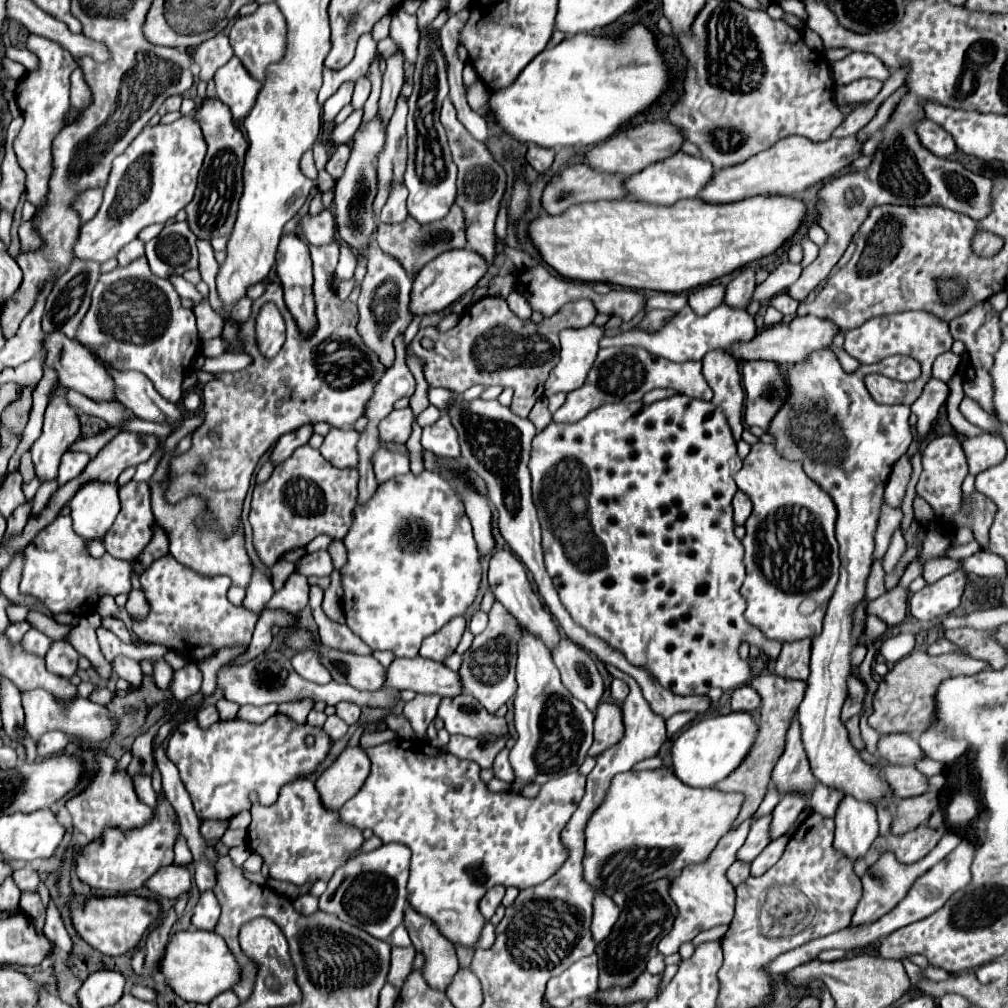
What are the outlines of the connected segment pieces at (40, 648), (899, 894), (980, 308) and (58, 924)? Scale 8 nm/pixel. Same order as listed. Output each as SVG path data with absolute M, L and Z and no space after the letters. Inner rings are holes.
M35 629L27 631L25 637L21 639L21 647L23 647L27 653L31 653L31 655L41 655L41 657L47 653L47 649L49 649L51 643L53 643L53 641L51 641L47 635L43 635L43 633L35 631Z
M945 833L941 837L941 841L935 845L935 849L921 859L921 863L913 863L913 867L901 867L901 863L897 863L895 855L893 853L885 853L881 855L873 865L869 865L869 871L867 875L863 877L863 897L855 909L855 915L853 915L853 921L851 921L851 927L863 927L867 923L875 923L879 921L885 913L889 913L909 891L909 887L913 885L913 881L923 875L925 871L929 871L935 863L939 863L941 859L945 859L957 845L959 845L959 837L955 833Z
M985 299L981 303L975 303L967 313L955 317L949 323L951 335L953 339L959 339L965 343L969 357L971 357L971 371L967 373L967 379L963 383L965 387L965 395L975 399L989 415L995 415L995 407L993 407L993 379L991 379L991 367L995 361L995 353L999 351L1001 343L1003 343L1003 335L1001 335L1001 321L999 321L999 313L991 307L991 301Z
M51 899L49 905L47 905L47 917L45 917L43 933L55 943L55 947L57 947L59 951L63 951L63 953L69 953L69 951L71 951L69 933L67 933L67 929L65 929L61 911L57 909L57 905L55 905L53 899Z

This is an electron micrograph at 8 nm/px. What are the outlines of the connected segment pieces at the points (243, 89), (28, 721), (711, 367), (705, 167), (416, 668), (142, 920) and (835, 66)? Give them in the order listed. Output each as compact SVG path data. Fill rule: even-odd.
M231 57L229 63L217 69L215 87L217 87L217 99L231 109L233 119L237 121L243 119L255 105L261 83L257 83L255 79L251 79L251 75L247 75L243 63L237 57Z
M31 689L31 691L21 693L21 699L23 699L23 709L25 709L25 731L35 743L49 731L65 731L83 741L101 741L101 739L111 737L111 733L117 729L117 723L119 723L115 717L111 717L105 711L103 705L91 703L85 697L71 697L71 699L61 701L45 689Z
M713 349L703 359L703 375L713 389L713 403L725 413L733 437L739 441L743 433L743 387L737 361L725 349Z
M677 153L671 159L653 163L645 167L645 171L627 177L627 191L631 191L631 197L645 203L657 203L657 205L671 205L679 199L691 199L697 197L713 179L715 167L707 159L693 157L687 153Z
M421 655L413 659L395 657L385 669L385 685L397 691L411 689L415 693L437 693L441 697L453 697L463 691L455 671Z
M75 895L73 899L83 901L83 909L71 909L71 917L73 917L73 925L75 925L77 933L91 947L95 947L97 951L101 951L105 955L111 955L111 957L125 955L125 953L133 951L135 947L139 947L143 935L149 933L149 929L153 925L157 925L157 921L161 917L161 905L155 899L143 899L143 897L137 897L137 895L111 895L111 897L89 897L89 899L83 899L83 897Z
M857 51L837 63L831 63L831 73L837 85L847 85L861 77L873 77L879 81L887 81L891 75L891 69L875 55Z

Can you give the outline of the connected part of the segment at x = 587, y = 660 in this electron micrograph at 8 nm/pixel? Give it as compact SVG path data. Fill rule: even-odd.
M561 637L561 641L553 647L553 661L561 673L565 687L579 701L583 701L589 711L595 713L605 693L603 677L599 673L599 661L567 637Z

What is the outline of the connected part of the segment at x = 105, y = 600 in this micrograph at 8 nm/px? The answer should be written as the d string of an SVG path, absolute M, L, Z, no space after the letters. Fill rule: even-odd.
M111 595L101 597L101 599L99 599L99 603L97 603L97 609L99 609L101 617L117 615L117 611L119 611L119 607L117 607L117 603L115 603L115 597L111 597Z

